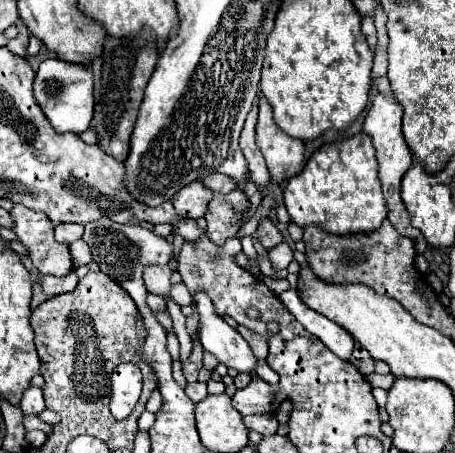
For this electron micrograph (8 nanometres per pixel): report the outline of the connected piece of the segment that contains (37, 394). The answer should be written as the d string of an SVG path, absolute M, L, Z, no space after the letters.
M29 387L25 393L23 393L23 399L21 399L21 411L25 415L39 415L43 409L45 409L45 401L43 401L43 393L39 387Z

